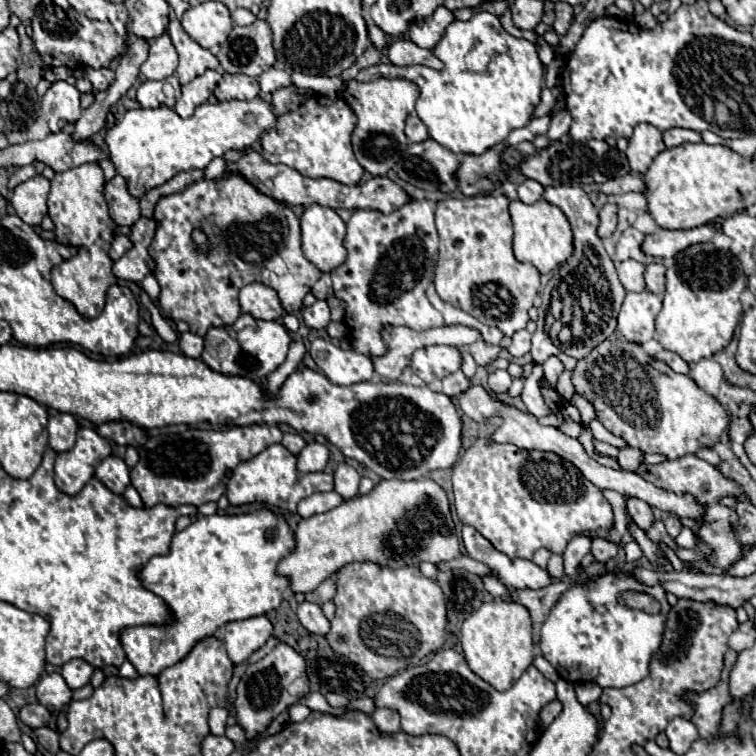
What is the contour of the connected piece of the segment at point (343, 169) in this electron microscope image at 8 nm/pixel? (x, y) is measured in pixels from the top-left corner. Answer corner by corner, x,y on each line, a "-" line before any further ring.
311,97
299,109
289,111
277,119
277,127
261,137
263,157
269,163
283,163
297,169
305,177
327,177
343,185
357,185
365,169
357,163
351,149
351,133
357,117
343,99
325,103
319,97

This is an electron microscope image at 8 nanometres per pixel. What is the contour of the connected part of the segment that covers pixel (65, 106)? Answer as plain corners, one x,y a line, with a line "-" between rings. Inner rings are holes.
55,81
49,87
49,91
43,97
41,111
43,111
43,119
47,121
53,133
63,131
65,127
77,123
77,119
81,117
79,97
81,93
77,91
77,87
65,81

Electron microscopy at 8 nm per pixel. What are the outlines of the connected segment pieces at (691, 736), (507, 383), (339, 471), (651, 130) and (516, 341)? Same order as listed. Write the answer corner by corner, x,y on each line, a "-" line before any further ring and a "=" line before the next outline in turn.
673,719
667,727
667,737
675,753
685,753
699,739
697,727
687,719
=
495,369
495,371
489,375
489,389
491,389
495,395
505,393
509,387
511,387
511,375
509,375
507,371
=
339,463
339,467
335,469
335,491
347,501
359,495
359,483
361,483
361,475
347,463
=
639,123
635,127
633,137
629,139
627,147
627,159
633,171
647,173
651,161
665,149
665,143
661,139
661,131
649,123
=
527,329
517,331
517,333
513,335
513,343
511,343
511,347
509,347
509,353
511,353
513,357
523,357
525,353
529,353
529,349
531,349
531,333
529,333

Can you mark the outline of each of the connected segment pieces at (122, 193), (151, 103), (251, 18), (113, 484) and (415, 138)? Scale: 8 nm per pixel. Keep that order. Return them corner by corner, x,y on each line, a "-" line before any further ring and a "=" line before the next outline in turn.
115,175
111,181
107,181
105,199
117,225
133,225
141,219
139,199
129,193
129,185
121,175
=
143,81
141,87
137,89
137,101
141,103
141,107
145,107
145,109
161,107
165,101
161,87
163,87
161,81
=
237,9
231,13
231,17
237,25
253,25
257,21
257,17
249,9
=
107,457
97,469
95,477
113,493
123,495
129,485
129,467
119,457
=
411,113
411,115
407,117
405,135
407,135
407,139
409,139
411,143
419,143
419,141
425,141
425,139
429,137
429,135
427,135
427,127
421,123
421,119
419,119
415,113

